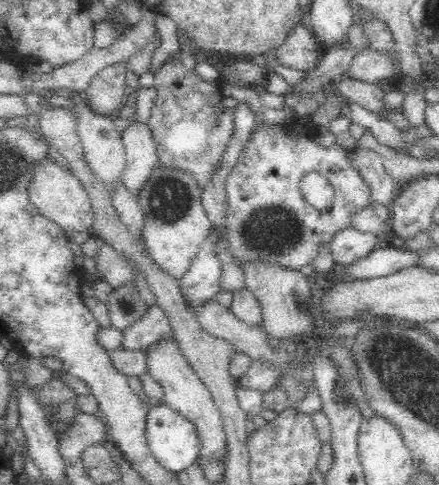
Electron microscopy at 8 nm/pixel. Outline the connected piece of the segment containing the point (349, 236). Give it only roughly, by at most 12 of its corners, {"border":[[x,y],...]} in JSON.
{"border":[[343,227],[329,239],[335,263],[375,248],[375,234]]}

